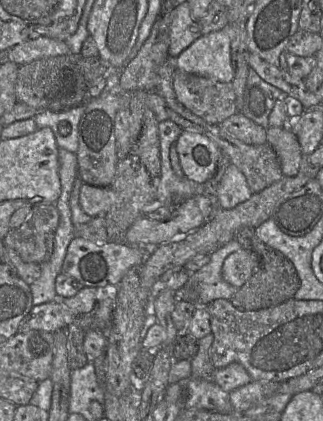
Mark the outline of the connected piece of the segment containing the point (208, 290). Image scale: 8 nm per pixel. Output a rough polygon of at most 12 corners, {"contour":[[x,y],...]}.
{"contour":[[231,240],[189,274],[184,289],[197,290],[196,306],[230,298],[236,288],[222,278],[224,260],[243,249]]}

